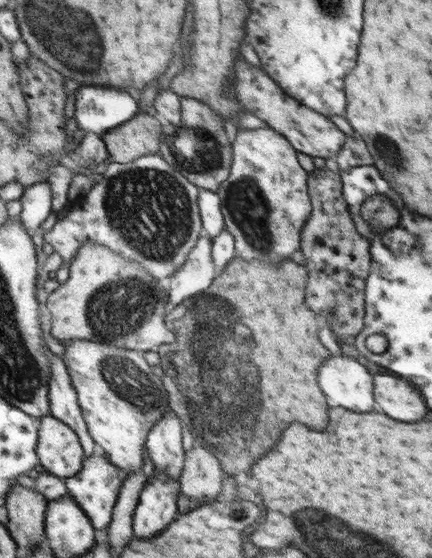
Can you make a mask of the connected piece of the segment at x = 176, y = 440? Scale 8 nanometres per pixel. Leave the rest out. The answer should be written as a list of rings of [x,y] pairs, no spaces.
[[[170,410],[152,427],[147,437],[147,449],[155,463],[155,469],[180,479],[185,466],[185,450],[182,435],[186,431],[180,417]]]

